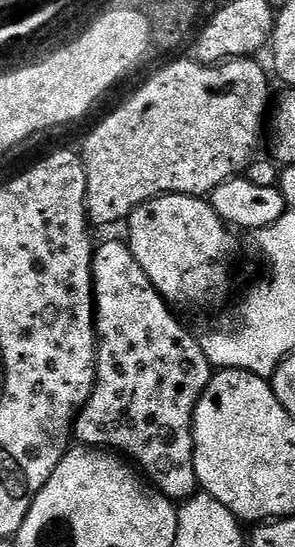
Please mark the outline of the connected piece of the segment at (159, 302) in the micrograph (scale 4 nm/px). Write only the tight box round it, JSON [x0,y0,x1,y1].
[75,241,214,500]

